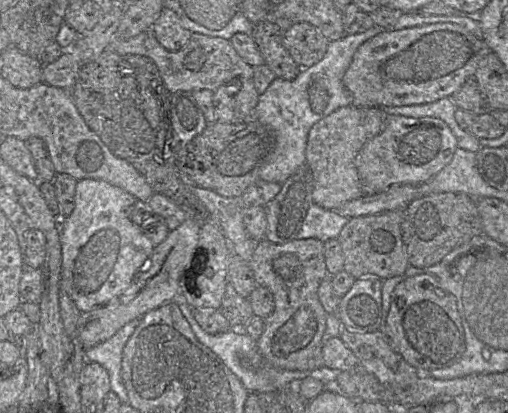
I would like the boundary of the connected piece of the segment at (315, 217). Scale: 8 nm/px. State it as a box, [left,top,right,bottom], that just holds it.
[295,204,349,243]

